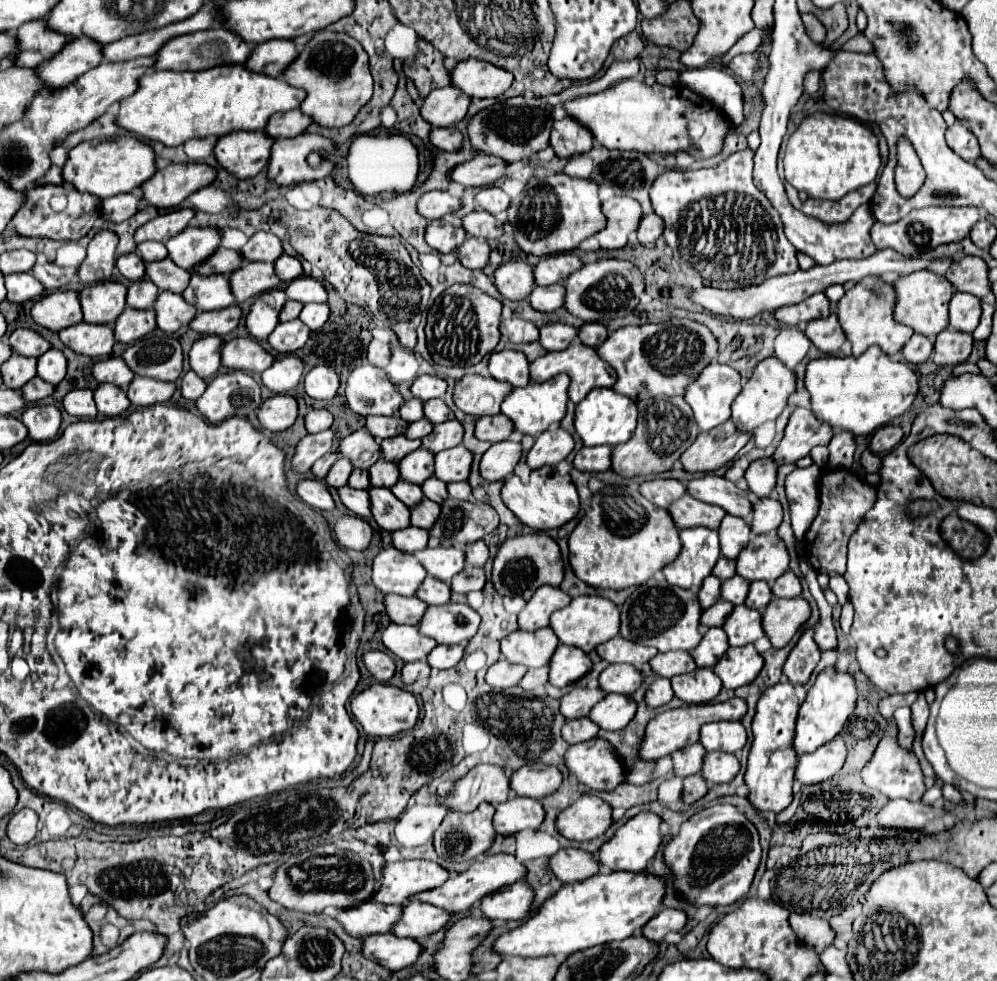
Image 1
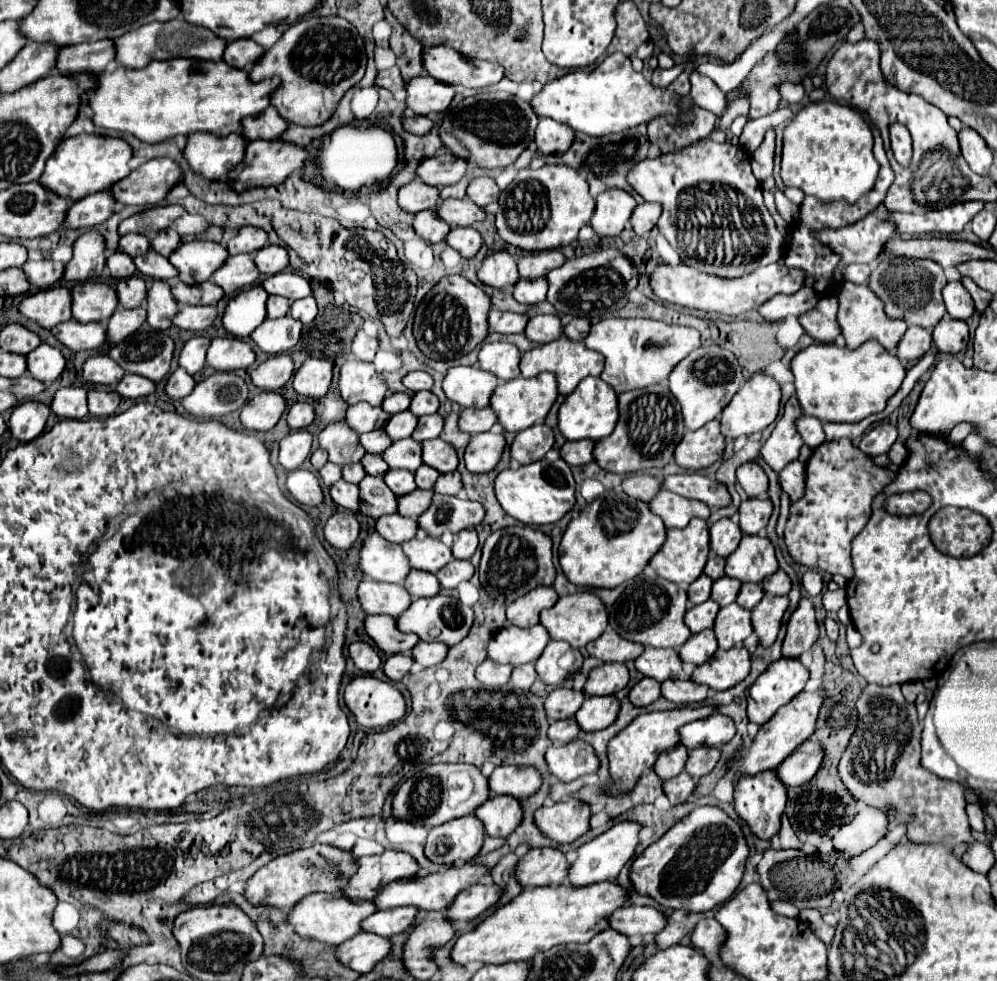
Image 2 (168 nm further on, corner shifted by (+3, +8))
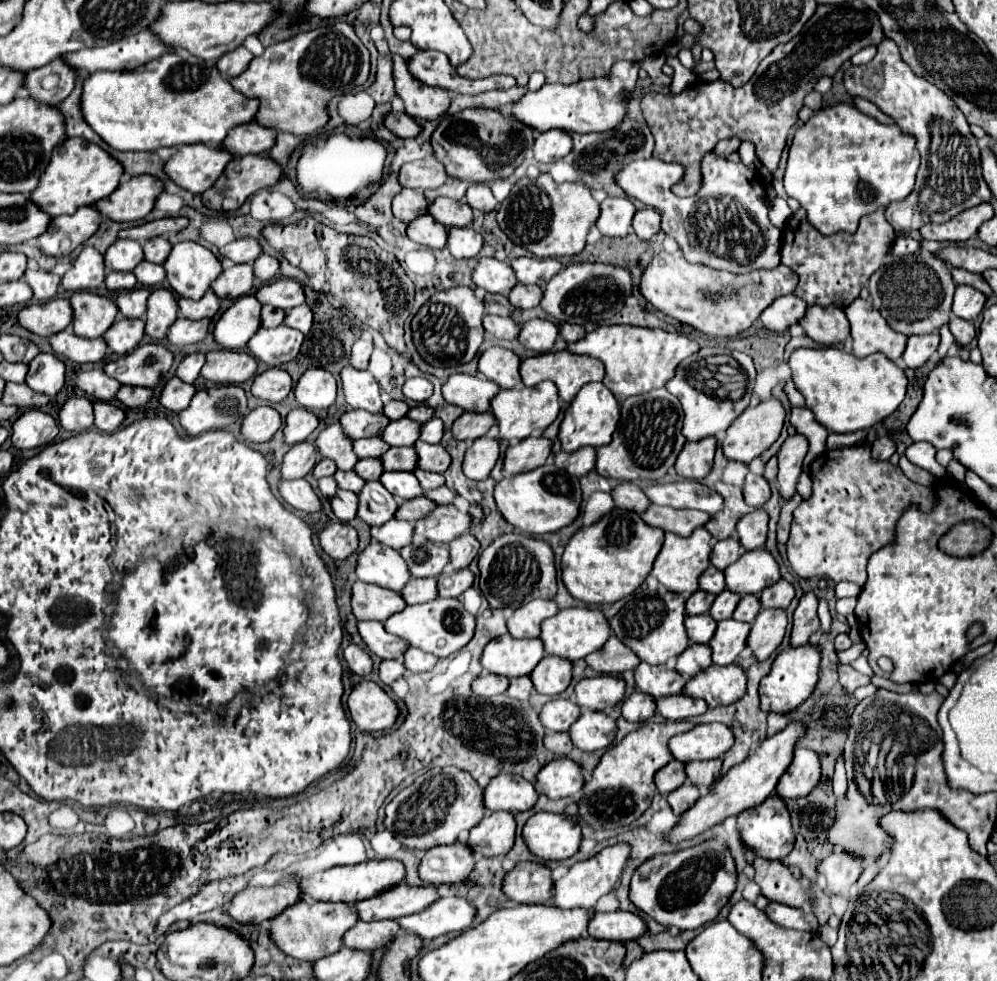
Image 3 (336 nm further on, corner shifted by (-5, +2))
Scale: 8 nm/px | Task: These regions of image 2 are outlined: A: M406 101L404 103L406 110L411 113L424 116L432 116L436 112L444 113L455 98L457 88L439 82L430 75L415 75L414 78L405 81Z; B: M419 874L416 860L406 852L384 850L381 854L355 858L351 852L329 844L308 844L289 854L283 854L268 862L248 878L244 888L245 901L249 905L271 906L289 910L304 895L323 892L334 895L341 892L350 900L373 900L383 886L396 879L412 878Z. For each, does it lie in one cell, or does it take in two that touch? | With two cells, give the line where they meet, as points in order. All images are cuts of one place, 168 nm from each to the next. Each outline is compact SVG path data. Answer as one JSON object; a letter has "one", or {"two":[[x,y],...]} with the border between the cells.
{"A":"one","B":{"two":[[355,858],[352,873],[340,888],[341,891]]}}

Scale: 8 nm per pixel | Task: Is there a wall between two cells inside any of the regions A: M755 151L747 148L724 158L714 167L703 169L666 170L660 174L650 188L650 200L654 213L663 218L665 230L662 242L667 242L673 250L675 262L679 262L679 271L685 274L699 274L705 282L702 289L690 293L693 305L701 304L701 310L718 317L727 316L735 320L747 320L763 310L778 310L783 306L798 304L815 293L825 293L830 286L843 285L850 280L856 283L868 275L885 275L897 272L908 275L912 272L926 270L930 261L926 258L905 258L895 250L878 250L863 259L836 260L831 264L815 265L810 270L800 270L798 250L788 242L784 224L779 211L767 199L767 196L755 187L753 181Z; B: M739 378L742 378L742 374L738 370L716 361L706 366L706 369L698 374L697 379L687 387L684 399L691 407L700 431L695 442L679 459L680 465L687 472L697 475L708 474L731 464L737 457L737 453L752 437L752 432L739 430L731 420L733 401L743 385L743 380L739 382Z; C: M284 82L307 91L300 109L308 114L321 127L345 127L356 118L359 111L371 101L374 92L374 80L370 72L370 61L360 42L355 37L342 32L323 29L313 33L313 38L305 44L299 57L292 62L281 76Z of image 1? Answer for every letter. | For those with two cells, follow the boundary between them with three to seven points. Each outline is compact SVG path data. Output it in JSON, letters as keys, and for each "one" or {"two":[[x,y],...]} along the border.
{"A":{"two":[[799,270],[768,277],[746,287],[731,289],[710,285],[705,287]]},"B":{"two":[[730,419],[726,419],[711,429],[700,431]]},"C":"one"}

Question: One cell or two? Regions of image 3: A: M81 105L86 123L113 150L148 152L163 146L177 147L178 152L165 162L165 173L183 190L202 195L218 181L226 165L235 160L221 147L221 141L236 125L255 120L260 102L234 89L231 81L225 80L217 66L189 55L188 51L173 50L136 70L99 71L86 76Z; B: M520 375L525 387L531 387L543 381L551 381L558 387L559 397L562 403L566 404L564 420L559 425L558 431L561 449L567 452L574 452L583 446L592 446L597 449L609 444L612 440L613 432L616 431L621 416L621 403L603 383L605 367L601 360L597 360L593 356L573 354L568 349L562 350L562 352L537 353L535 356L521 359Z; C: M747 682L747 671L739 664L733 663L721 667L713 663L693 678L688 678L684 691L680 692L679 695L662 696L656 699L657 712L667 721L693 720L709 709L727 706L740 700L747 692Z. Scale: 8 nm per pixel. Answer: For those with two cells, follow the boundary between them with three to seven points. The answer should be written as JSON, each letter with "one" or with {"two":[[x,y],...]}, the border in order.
{"A":{"two":[[220,145],[199,142],[187,143],[177,147]]},"B":{"two":[[602,381],[589,381],[566,404]]},"C":{"two":[[682,692],[693,698],[701,698],[709,708]]}}

